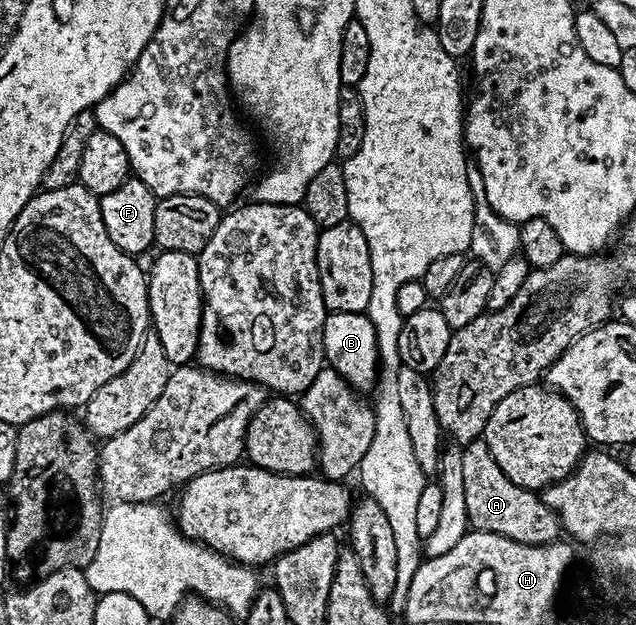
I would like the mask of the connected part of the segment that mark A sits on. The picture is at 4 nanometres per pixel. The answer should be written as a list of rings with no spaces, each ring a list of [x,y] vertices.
[[[478,438],[462,450],[462,478],[466,485],[468,522],[475,530],[498,533],[526,545],[554,543],[561,538],[560,518],[535,491],[514,485],[494,461],[490,449]]]

